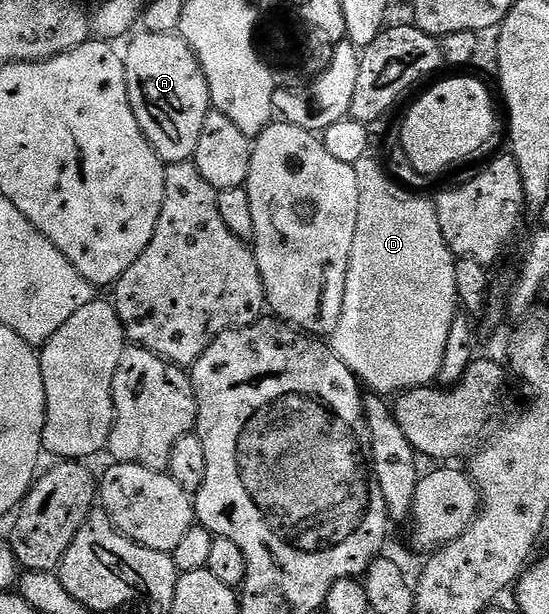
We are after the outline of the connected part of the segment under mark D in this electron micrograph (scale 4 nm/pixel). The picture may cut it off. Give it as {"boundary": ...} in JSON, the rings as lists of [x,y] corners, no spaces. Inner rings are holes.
{"boundary":[[[367,155],[359,158],[359,162],[353,165],[355,174],[359,178],[359,190],[361,191],[359,194],[359,222],[355,226],[355,242],[351,246],[351,262],[347,270],[347,286],[343,294],[343,314],[339,318],[339,326],[335,326],[333,331],[331,347],[333,353],[356,374],[358,380],[368,391],[382,394],[390,394],[389,392],[400,394],[402,392],[410,392],[413,388],[424,388],[432,385],[439,374],[439,366],[443,366],[443,350],[447,350],[449,331],[453,321],[459,315],[457,291],[455,290],[455,266],[457,265],[457,260],[443,238],[443,230],[439,230],[436,203],[432,199],[424,200],[421,194],[402,186],[388,171],[385,173],[373,159],[372,155]]]}

